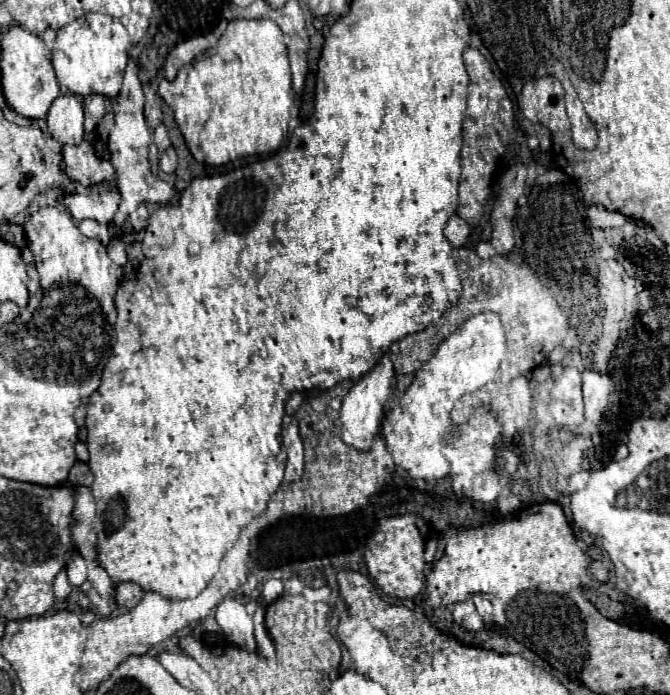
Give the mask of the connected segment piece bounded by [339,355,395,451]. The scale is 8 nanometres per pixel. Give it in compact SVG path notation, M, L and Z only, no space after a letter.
M385 355L383 361L371 371L367 373L363 379L359 379L349 393L343 397L341 403L341 411L339 411L339 421L341 421L341 439L349 445L355 447L359 451L367 451L373 443L373 439L379 435L379 425L385 413L385 405L389 401L389 397L393 395L393 387L395 387L395 369L391 359Z

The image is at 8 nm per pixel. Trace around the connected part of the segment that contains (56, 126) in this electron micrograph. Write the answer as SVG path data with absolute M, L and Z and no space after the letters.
M59 95L47 115L47 131L59 145L79 145L83 141L83 98L77 95Z

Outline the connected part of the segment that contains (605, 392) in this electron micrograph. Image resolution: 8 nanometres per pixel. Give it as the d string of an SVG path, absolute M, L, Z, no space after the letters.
M593 369L583 371L583 401L585 419L597 423L609 405L609 395L613 391L613 381Z

